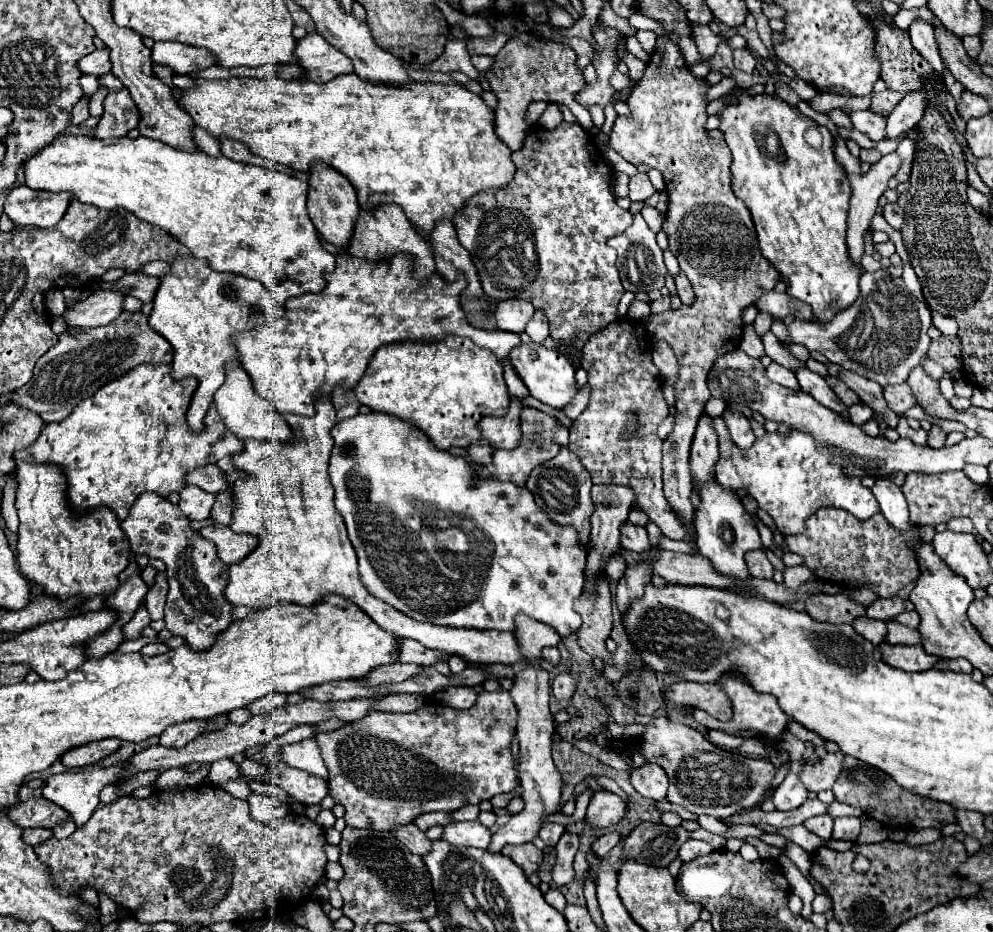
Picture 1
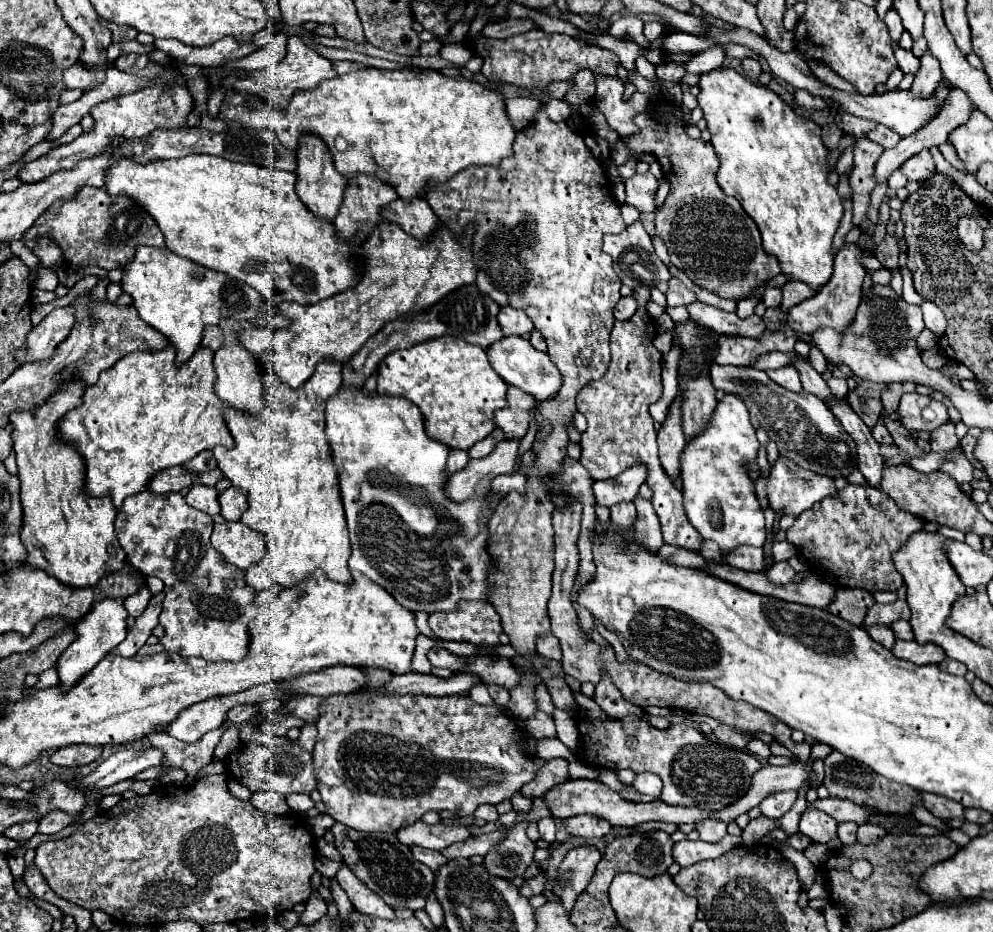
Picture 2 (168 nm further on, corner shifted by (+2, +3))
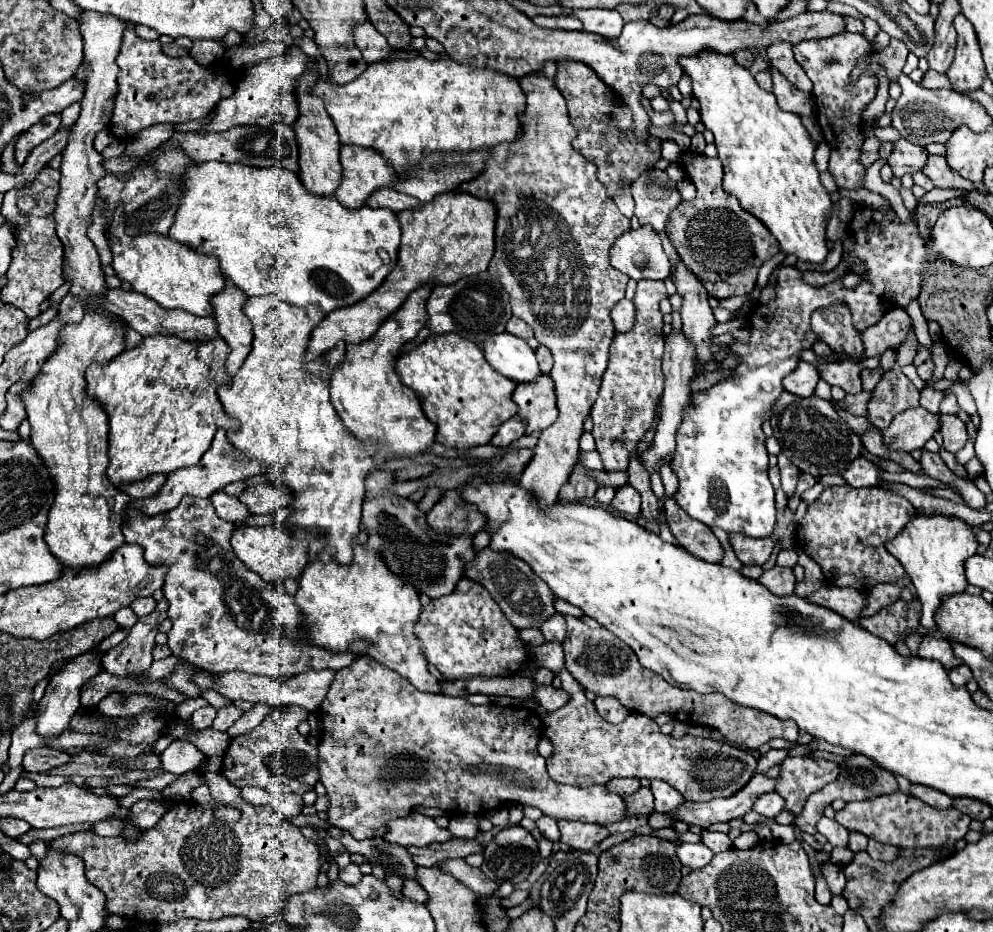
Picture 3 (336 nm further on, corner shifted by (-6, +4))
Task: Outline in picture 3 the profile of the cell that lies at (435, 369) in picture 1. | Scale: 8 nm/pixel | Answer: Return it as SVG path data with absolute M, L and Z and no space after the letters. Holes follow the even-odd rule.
M428 336L412 352L398 356L396 374L402 384L416 392L426 418L438 426L436 440L446 448L488 444L500 424L516 414L516 402L512 400L516 382L492 370L480 346L462 336Z

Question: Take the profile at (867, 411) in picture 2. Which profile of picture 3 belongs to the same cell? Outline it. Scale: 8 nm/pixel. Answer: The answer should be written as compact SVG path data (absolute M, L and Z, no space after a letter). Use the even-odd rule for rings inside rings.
M862 390L862 392L858 392L858 394L846 394L846 398L840 400L838 404L844 406L844 408L848 408L848 410L850 410L852 414L856 414L856 416L866 416L870 398L872 398L872 392Z

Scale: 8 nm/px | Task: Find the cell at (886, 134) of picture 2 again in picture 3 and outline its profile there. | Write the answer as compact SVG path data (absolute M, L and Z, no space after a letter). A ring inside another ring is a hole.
M904 138L894 142L894 150L888 156L888 166L892 168L896 178L902 178L904 174L912 174L916 170L922 170L926 164L928 152L922 146L916 146Z

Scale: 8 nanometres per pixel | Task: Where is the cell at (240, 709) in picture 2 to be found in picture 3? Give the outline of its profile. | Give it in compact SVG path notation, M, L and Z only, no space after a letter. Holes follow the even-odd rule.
M224 706L224 708L220 708L220 712L216 714L216 720L214 720L214 724L212 724L212 728L216 728L216 730L220 730L220 732L224 732L228 726L232 726L232 722L236 722L240 716L242 716L244 712L238 708L238 706Z

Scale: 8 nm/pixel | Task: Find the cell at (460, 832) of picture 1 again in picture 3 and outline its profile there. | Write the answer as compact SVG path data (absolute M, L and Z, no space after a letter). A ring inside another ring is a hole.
M412 812L410 816L396 818L388 826L388 834L384 836L386 840L392 840L396 844L408 846L428 846L432 842L448 842L452 834L444 828L438 828L438 824L418 812Z

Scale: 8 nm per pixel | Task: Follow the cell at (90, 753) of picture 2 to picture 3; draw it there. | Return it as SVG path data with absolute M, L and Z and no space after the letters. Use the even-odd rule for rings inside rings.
M42 746L42 748L26 750L22 768L28 770L28 772L44 772L44 770L56 768L56 766L60 766L64 762L70 762L70 754L68 752Z

